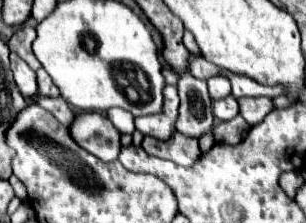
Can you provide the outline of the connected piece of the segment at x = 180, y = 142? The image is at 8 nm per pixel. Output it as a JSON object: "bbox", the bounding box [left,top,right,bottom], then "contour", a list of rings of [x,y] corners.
{"bbox":[143,131,201,167],"contour":[[[173,131],[173,135],[167,141],[145,137],[143,139],[143,149],[149,155],[161,157],[161,159],[169,159],[169,161],[185,165],[185,167],[193,165],[197,161],[199,153],[201,153],[197,139],[181,135],[179,131]]]}

